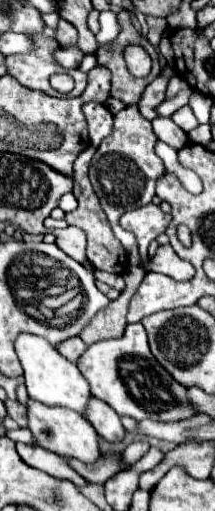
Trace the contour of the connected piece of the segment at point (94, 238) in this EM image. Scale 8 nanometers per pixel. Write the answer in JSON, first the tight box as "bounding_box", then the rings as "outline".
{"bounding_box":[66,146,128,274],"outline":[[[88,146],[84,152],[78,154],[76,162],[74,162],[74,196],[78,200],[78,208],[74,212],[68,212],[66,214],[66,222],[84,230],[86,232],[86,238],[88,238],[88,260],[90,264],[96,268],[96,270],[106,270],[106,272],[114,272],[114,274],[124,274],[128,270],[128,256],[126,256],[126,250],[122,246],[120,240],[116,240],[116,236],[112,234],[112,228],[108,224],[108,218],[98,202],[98,196],[94,194],[92,190],[92,184],[88,180],[88,166],[90,166],[90,160],[94,156],[96,148],[94,146]]]}

